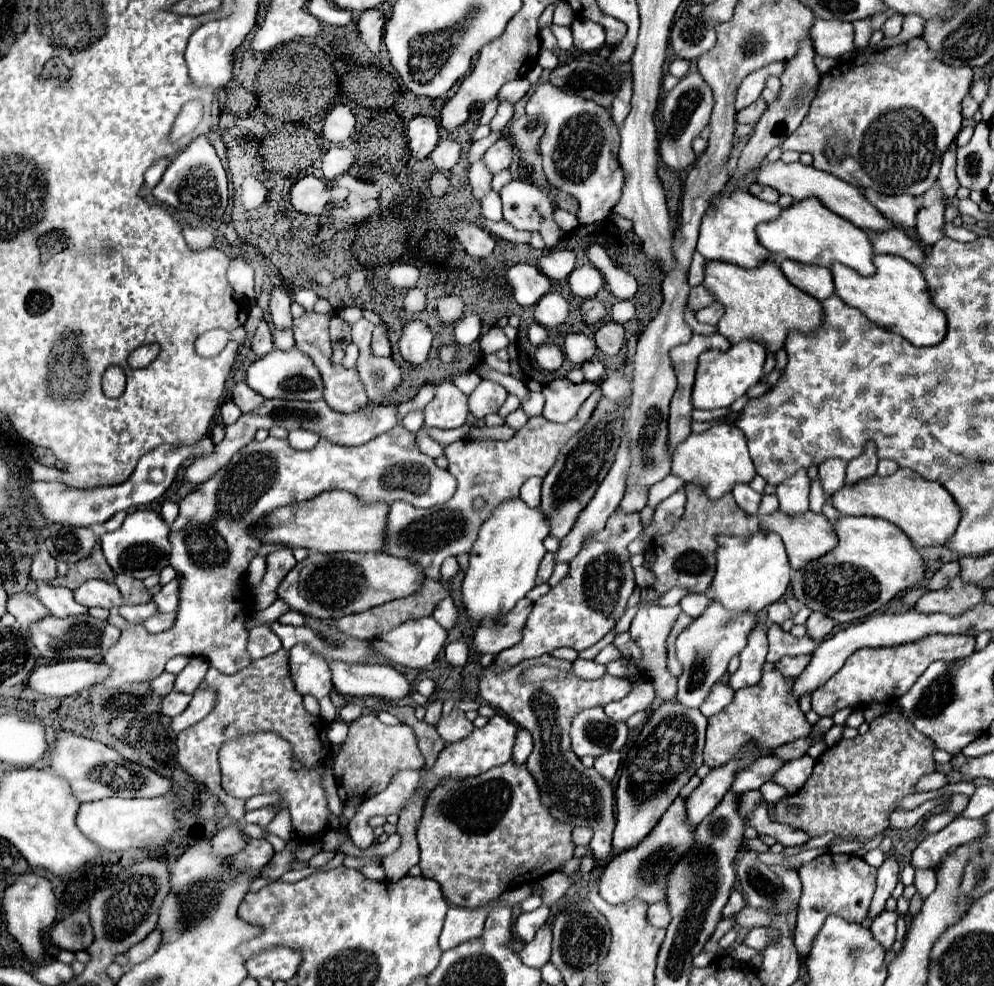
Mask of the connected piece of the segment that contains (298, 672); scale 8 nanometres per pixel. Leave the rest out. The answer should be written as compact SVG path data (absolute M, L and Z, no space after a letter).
M297 644L289 650L289 666L297 692L315 696L321 704L321 716L329 722L337 720L337 710L329 700L329 662L307 644Z

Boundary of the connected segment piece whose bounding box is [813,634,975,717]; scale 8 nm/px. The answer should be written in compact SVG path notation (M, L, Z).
M933 634L931 638L923 638L923 642L913 642L907 646L891 646L891 648L861 648L853 652L845 666L833 674L823 686L813 692L813 710L820 717L833 716L841 708L865 708L871 702L891 704L899 696L903 696L915 680L927 670L927 666L935 660L963 660L975 652L975 638L963 636L945 636Z

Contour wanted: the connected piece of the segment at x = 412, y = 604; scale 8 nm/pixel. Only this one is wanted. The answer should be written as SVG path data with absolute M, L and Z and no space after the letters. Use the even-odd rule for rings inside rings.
M427 578L427 580L423 580L419 592L415 592L415 594L403 598L403 600L391 600L391 602L387 602L387 604L375 606L375 608L371 608L371 610L359 612L359 614L343 616L343 618L335 620L335 626L337 626L341 632L345 632L345 634L349 634L349 636L353 636L353 638L359 638L359 640L363 640L363 638L373 638L373 634L387 632L387 630L391 630L391 628L395 628L395 626L407 622L407 620L417 620L417 618L423 618L423 616L433 614L433 610L435 610L433 606L437 606L437 604L439 604L443 598L447 598L447 596L449 596L449 592L447 592L447 588L441 586L441 582L435 582L435 580L429 580L429 578Z

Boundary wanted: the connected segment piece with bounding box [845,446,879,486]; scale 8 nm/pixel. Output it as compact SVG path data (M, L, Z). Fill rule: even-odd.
M867 446L865 454L861 454L859 458L851 460L847 464L847 478L845 478L845 484L847 486L853 486L857 484L859 480L865 480L865 478L871 478L877 470L877 458L875 458L875 446Z

